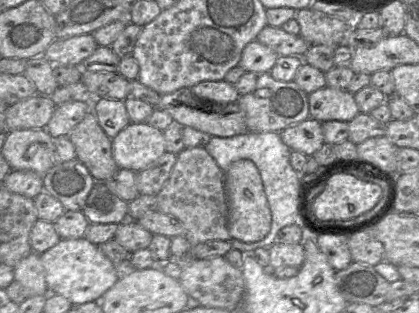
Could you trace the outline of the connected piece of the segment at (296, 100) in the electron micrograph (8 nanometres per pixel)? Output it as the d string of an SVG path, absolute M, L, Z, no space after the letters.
M270 73L258 75L255 89L237 101L245 114L248 132L281 132L310 117L308 94L294 81L275 80Z

